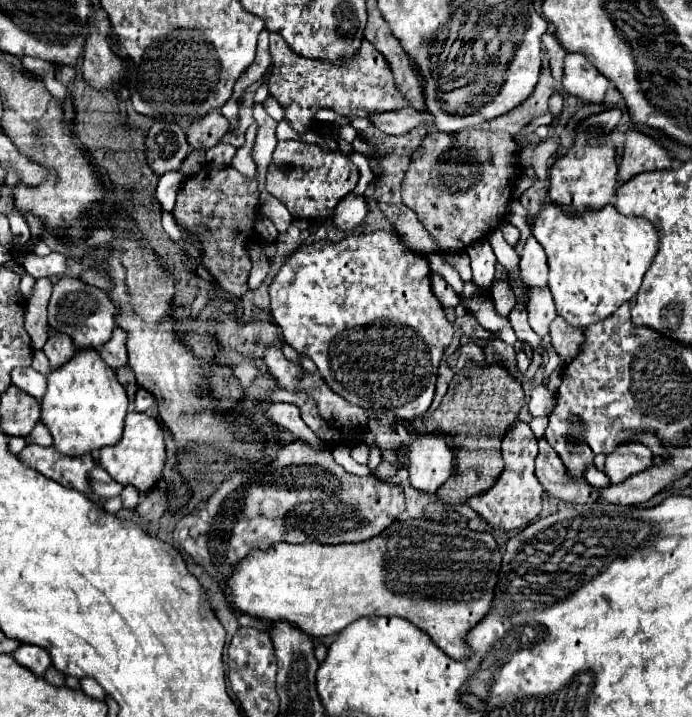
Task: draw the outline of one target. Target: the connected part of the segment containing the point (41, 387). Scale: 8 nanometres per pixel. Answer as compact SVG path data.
M15 368L11 372L13 384L21 390L25 390L27 394L31 394L33 398L41 400L45 394L45 386L47 386L47 378L39 372L35 372L33 368Z

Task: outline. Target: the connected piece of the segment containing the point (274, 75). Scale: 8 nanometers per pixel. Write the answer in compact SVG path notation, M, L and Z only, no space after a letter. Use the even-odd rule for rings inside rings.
M271 34L271 76L269 76L269 92L271 96L281 102L287 122L301 134L309 130L311 118L319 108L329 108L335 114L341 116L371 116L375 112L363 112L363 110L349 110L349 96L369 96L369 94L385 94L385 96L401 96L393 84L391 70L387 66L387 60L371 46L371 42L363 40L363 46L355 58L349 58L345 64L331 66L329 62L309 60L299 54L295 54L287 42L279 34ZM321 102L321 104L319 104Z

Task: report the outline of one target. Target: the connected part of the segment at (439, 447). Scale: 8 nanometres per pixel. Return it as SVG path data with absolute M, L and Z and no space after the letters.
M405 428L399 434L403 442L407 442L401 460L405 468L409 466L409 484L419 492L435 494L437 488L451 478L453 470L455 456L445 436L421 436Z

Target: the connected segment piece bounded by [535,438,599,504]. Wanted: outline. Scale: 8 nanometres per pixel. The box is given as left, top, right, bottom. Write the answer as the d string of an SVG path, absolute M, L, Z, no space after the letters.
M539 440L539 454L535 458L535 476L543 484L549 496L555 496L563 502L575 504L591 504L599 500L599 490L589 486L583 478L571 478L567 468L563 466L559 454L551 450L549 442Z

